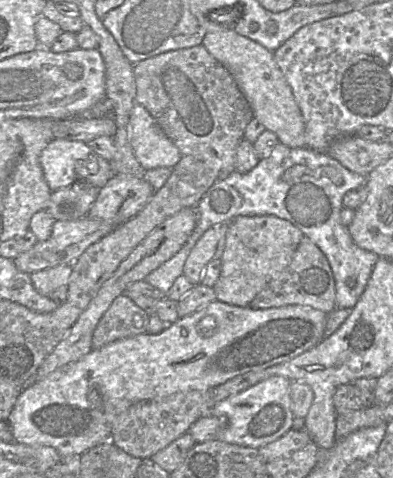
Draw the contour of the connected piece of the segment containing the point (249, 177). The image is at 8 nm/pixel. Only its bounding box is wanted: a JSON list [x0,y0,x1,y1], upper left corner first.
[145,143,377,309]

